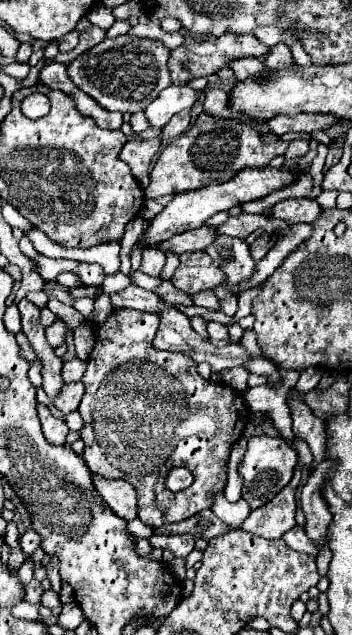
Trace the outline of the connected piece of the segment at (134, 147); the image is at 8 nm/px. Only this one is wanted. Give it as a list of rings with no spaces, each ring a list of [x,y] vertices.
[[[152,138],[152,140],[130,140],[126,142],[126,146],[120,152],[120,158],[130,166],[132,174],[136,176],[138,184],[144,188],[150,180],[148,176],[148,166],[152,156],[158,152],[160,148],[160,140]]]

